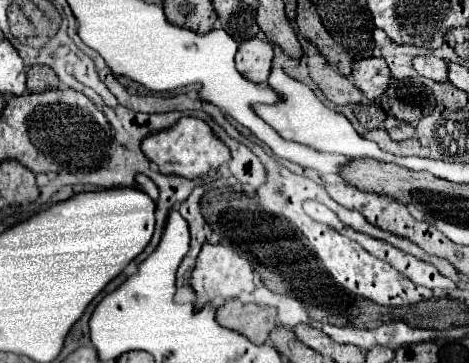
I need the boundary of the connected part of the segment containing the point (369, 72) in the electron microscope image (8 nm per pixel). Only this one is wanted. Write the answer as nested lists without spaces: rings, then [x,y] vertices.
[[[382,57],[360,59],[358,63],[354,63],[350,79],[370,101],[378,103],[382,93],[388,89],[390,69]]]

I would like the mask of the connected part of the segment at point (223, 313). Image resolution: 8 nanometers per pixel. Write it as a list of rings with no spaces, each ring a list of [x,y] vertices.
[[[230,299],[216,311],[216,321],[226,329],[244,335],[254,345],[262,345],[276,327],[276,309],[260,307],[256,303],[244,305],[238,299]]]

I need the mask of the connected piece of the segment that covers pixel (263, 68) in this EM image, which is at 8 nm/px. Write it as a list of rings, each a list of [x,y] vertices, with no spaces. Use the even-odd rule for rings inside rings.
[[[260,39],[244,41],[236,53],[236,69],[254,83],[266,83],[272,69],[272,45]]]

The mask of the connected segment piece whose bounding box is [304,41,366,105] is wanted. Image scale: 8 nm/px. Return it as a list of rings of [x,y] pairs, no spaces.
[[[304,41],[304,49],[308,55],[308,69],[312,81],[320,87],[324,97],[336,105],[354,105],[354,103],[364,103],[364,95],[350,83],[348,77],[340,75],[336,69],[332,69],[326,59],[320,55],[320,51]]]

